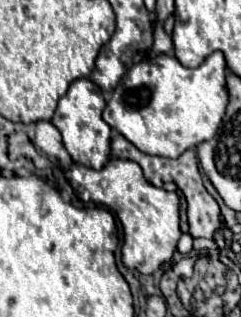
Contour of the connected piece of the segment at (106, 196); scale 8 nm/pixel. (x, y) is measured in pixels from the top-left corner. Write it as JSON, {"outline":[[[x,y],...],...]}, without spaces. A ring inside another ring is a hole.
{"outline":[[[112,158],[102,170],[92,170],[82,164],[76,164],[70,172],[66,172],[72,188],[84,202],[104,204],[106,208],[114,210],[124,226],[124,246],[122,246],[122,262],[128,270],[138,270],[140,274],[148,276],[154,274],[162,264],[170,262],[180,232],[180,198],[176,192],[168,192],[164,188],[152,186],[144,176],[136,162]]]}

